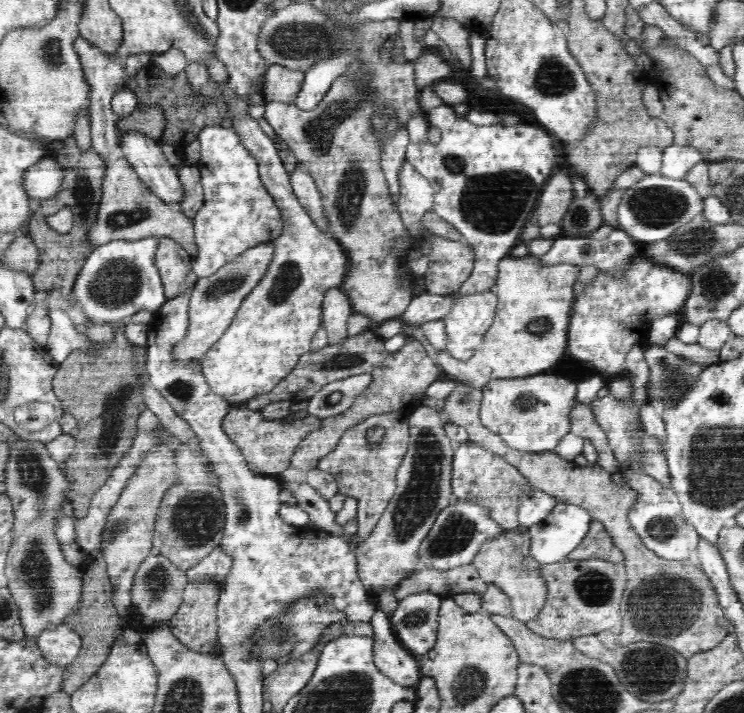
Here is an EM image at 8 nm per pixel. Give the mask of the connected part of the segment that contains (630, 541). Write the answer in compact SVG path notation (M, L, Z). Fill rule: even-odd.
M458 383L456 389L445 399L444 413L448 416L448 421L466 428L469 441L478 444L498 456L505 457L505 461L520 469L522 476L529 480L533 488L546 492L550 496L555 496L559 502L566 502L582 508L594 520L601 521L609 535L613 537L613 543L621 549L625 556L623 563L627 574L627 585L621 602L622 628L619 633L612 630L604 630L597 633L597 637L605 648L618 649L625 648L628 644L635 642L652 642L676 650L689 659L694 654L710 651L719 646L726 638L727 630L718 626L719 618L716 615L716 595L714 587L710 587L710 580L700 569L694 558L682 560L666 560L652 552L642 542L638 533L628 522L628 512L630 508L638 502L637 492L628 487L615 486L612 481L613 473L604 470L600 465L578 465L574 461L568 461L554 451L544 452L522 452L508 447L499 435L484 427L480 420L480 406L483 398L483 391L476 390L463 383Z

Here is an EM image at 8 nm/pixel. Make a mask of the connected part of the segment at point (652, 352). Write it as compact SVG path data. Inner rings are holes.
M648 346L645 359L650 369L647 391L650 399L663 404L678 404L690 388L698 382L698 376L708 365L684 364L681 357L669 356L665 347Z

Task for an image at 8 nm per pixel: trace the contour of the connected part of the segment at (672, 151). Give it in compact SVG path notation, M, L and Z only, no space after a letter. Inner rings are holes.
M674 144L663 149L661 157L662 174L674 179L685 179L686 174L703 160L702 153L698 149Z

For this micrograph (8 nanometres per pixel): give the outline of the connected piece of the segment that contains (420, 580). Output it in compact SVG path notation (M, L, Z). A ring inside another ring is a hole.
M471 563L450 570L417 568L401 580L393 592L398 602L418 592L431 592L443 599L452 599L453 596L464 592L483 595L487 585L481 579L477 568Z

